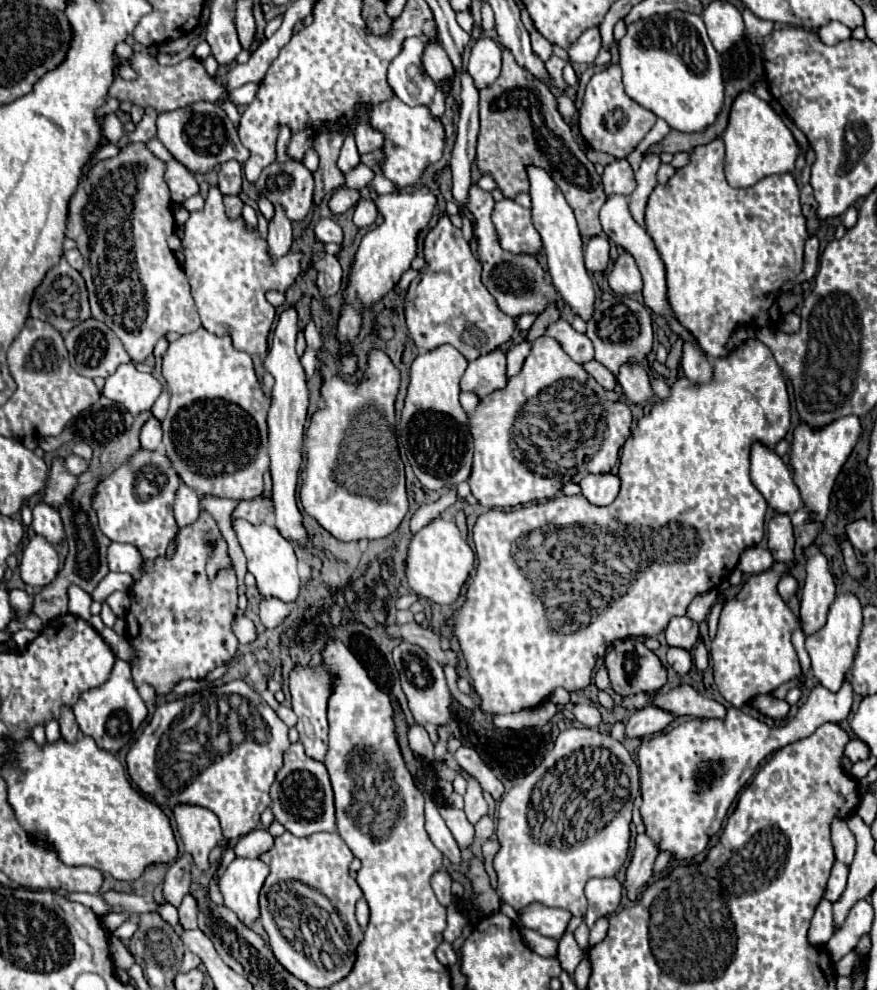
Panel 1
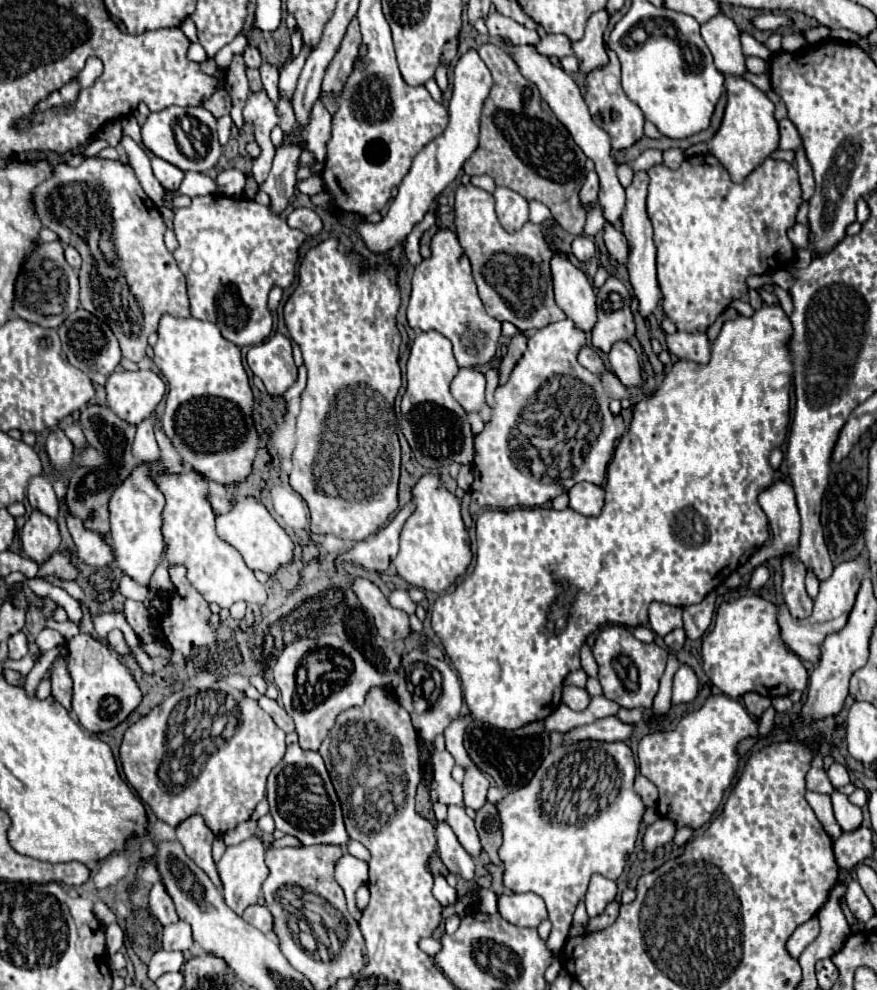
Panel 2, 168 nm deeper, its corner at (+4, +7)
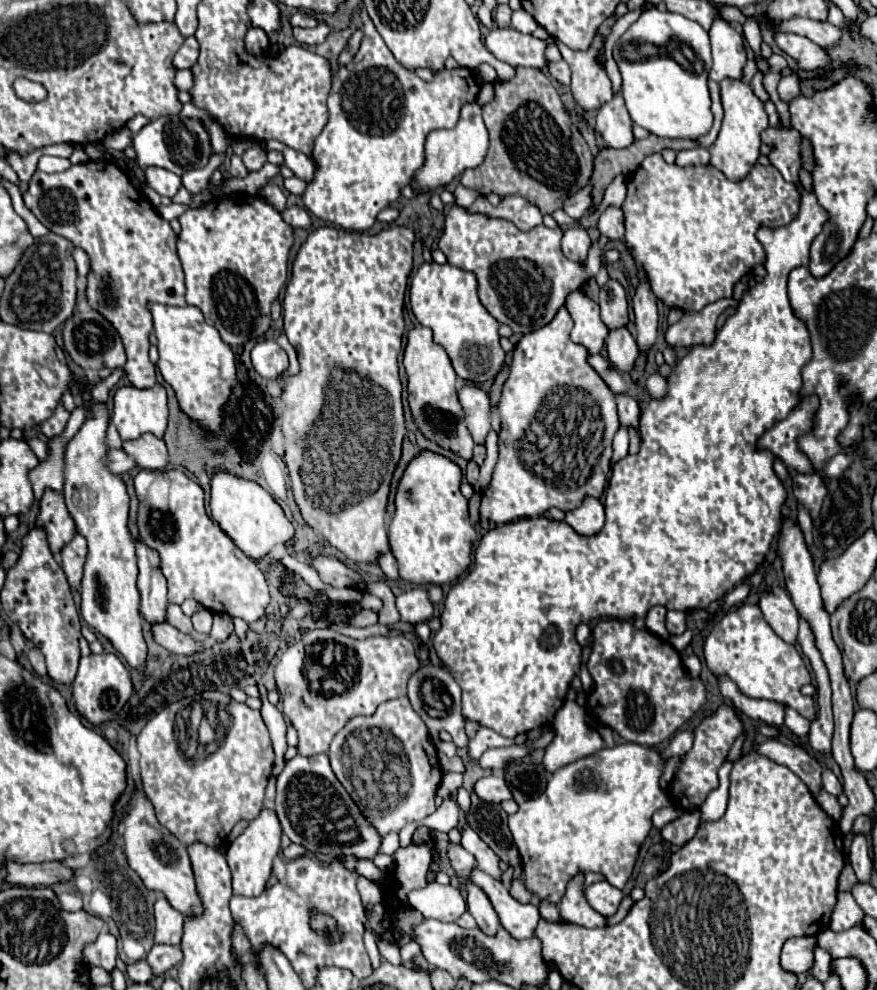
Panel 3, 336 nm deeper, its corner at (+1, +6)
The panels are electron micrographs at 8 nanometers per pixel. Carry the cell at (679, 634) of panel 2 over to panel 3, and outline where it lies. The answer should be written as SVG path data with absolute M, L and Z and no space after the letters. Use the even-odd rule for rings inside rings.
M670 610L666 616L666 628L670 636L678 636L686 630L686 614L678 610Z

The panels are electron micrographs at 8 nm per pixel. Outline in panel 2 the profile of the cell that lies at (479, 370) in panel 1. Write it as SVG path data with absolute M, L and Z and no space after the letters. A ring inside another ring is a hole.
M459 369L451 393L467 413L479 411L485 405L485 377L477 369Z

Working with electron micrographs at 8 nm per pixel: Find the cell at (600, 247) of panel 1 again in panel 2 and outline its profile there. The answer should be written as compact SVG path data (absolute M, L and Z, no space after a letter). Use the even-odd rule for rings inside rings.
M579 235L573 239L571 243L571 253L579 259L579 261L587 261L595 255L595 243L591 237L585 237L585 235Z

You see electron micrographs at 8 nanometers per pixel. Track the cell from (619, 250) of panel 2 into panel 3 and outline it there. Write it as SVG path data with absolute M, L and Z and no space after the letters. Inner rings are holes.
M606 208L598 220L598 230L610 240L624 238L624 214L620 208Z

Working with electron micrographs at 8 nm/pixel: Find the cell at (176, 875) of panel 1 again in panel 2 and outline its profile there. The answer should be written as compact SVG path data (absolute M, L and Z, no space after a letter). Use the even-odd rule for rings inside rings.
M159 881L153 885L153 889L149 893L149 909L163 927L179 921L175 907L171 903L171 897L167 895L167 891L163 891L163 883L159 883Z

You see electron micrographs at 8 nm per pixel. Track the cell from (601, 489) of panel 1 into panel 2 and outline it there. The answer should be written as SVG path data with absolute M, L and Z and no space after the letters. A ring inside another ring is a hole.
M577 483L571 491L569 491L569 507L573 511L577 511L579 515L585 515L585 517L595 517L601 513L603 509L603 487L595 487L593 483Z

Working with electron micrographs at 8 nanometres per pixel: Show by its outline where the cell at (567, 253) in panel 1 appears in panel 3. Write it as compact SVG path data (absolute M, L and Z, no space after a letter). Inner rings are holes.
M574 290L566 296L566 308L574 320L570 338L584 344L590 354L600 352L604 338L608 336L608 328L602 324L598 304L584 290Z

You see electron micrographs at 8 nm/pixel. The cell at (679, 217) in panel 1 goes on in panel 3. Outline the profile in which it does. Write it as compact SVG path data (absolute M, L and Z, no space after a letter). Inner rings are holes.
M650 154L640 168L628 176L628 196L622 204L626 222L624 242L646 270L656 298L670 308L700 312L714 300L730 298L736 282L756 264L764 264L764 248L756 238L758 228L780 228L790 224L800 212L800 196L798 186L786 182L774 166L754 164L742 182L730 182L710 164L678 168L676 164L666 164L660 154ZM670 166L674 166L674 172L680 172L678 178L670 176Z

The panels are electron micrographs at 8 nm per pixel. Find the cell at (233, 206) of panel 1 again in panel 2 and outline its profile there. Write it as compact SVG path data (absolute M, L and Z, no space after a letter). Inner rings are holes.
M225 169L217 175L219 195L227 197L241 197L245 189L245 175L239 169Z

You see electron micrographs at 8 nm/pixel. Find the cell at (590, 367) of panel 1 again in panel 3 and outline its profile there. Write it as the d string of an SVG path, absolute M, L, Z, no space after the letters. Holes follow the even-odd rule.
M616 394L616 404L618 404L620 424L626 426L626 428L632 424L632 426L638 428L638 416L640 416L638 402L628 394Z

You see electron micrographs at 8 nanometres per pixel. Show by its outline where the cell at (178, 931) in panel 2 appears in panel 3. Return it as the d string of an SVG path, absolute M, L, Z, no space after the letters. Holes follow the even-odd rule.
M154 944L146 960L152 966L154 974L164 974L182 960L182 948L180 944Z

